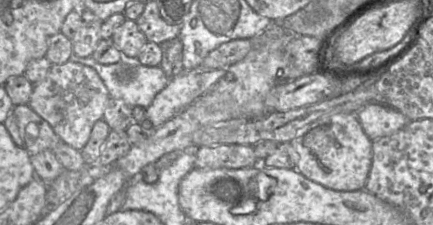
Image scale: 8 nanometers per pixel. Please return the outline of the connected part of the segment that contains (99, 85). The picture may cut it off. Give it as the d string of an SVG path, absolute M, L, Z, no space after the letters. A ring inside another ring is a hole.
M73 62L52 64L45 78L33 84L28 105L53 128L60 139L81 150L89 140L96 121L103 118L109 92L98 73L91 67ZM55 112L63 113L63 120L55 123Z

